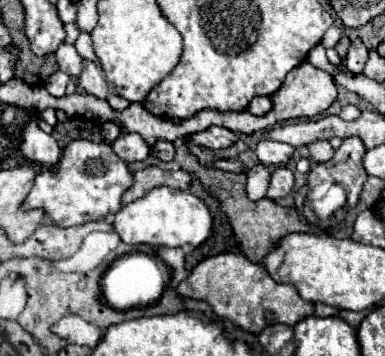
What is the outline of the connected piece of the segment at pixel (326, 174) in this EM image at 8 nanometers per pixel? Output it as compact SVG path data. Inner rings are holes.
M357 137L343 139L343 145L335 151L333 159L319 163L315 169L311 169L311 173L307 175L307 185L313 187L319 181L343 183L349 195L347 203L357 203L363 183L367 181L367 173L361 163L363 155L365 155L365 145L361 139Z

